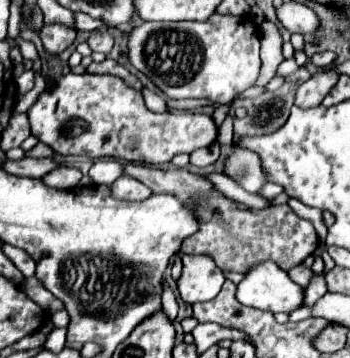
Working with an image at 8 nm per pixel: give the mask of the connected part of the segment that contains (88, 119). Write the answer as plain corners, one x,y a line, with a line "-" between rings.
69,72
63,76
49,92
49,88
37,98
33,108
29,108
29,122
31,122
31,134
37,134
39,140
47,146
51,146
57,154
81,154
81,150
91,156
113,156
123,162
143,162
143,164
167,164
175,154
187,152
191,154
197,148
209,146
209,142
215,142
217,138
217,126
213,118
207,114
157,114
151,112
145,106
143,96
129,88
121,78
117,76
101,76
101,74
73,74

